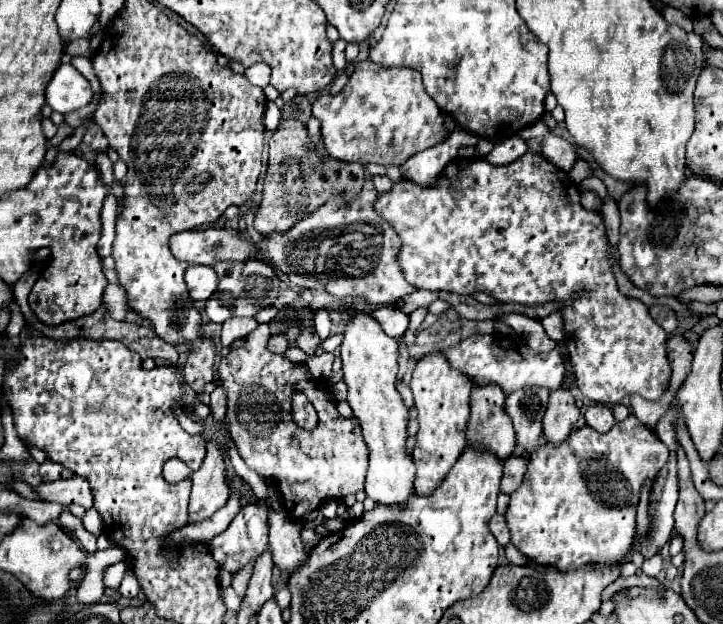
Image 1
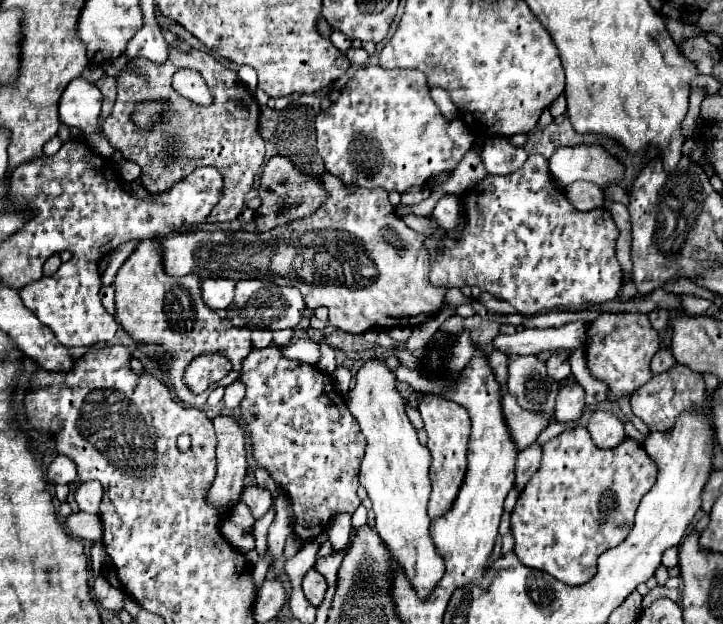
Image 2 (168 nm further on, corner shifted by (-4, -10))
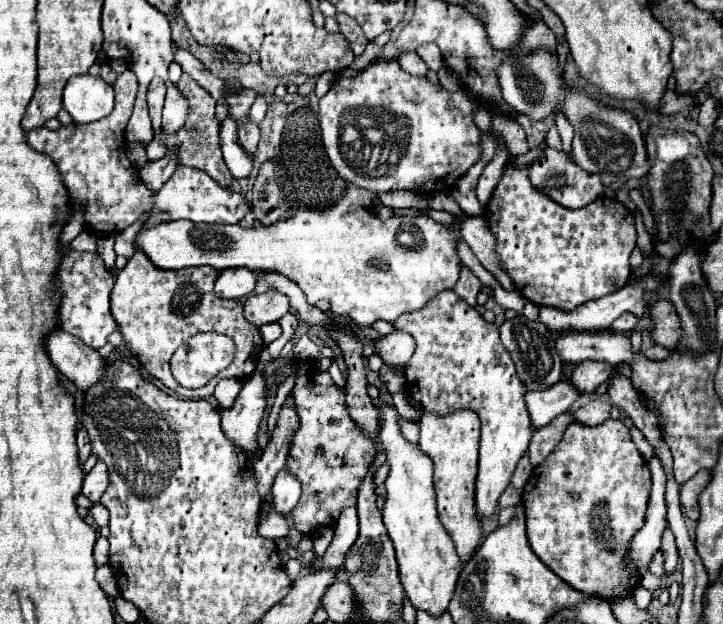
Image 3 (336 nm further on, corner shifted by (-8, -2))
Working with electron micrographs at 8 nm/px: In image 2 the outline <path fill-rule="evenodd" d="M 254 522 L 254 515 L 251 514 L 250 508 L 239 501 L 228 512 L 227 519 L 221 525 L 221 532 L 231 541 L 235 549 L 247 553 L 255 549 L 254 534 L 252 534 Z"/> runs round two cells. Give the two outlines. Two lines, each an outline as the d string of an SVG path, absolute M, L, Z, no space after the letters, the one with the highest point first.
M236 502L232 510L228 512L227 520L241 526L242 528L250 528L254 526L254 515L251 514L250 508L244 502Z
M227 519L221 525L221 532L223 536L227 537L235 549L240 550L242 553L250 552L255 549L254 534L252 534L252 527L242 528L237 526Z

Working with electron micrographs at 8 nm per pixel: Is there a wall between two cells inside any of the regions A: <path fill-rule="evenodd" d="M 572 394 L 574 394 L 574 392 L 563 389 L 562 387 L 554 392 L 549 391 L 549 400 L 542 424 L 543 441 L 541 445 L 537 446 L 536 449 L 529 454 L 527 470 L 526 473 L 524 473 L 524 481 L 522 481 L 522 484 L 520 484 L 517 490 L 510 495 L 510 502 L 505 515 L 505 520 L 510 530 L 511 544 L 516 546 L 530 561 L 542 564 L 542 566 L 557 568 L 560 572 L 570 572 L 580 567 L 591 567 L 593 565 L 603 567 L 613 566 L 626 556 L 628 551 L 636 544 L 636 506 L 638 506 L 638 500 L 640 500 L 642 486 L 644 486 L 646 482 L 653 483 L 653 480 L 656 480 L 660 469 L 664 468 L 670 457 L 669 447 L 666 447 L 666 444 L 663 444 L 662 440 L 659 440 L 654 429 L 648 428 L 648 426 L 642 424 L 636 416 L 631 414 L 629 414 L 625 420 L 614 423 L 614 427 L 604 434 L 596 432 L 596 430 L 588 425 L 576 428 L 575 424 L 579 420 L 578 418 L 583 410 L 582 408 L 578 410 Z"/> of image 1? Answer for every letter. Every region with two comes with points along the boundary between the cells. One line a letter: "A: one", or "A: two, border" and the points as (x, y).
A: two, border (575, 427), (557, 445), (548, 444), (543, 441)

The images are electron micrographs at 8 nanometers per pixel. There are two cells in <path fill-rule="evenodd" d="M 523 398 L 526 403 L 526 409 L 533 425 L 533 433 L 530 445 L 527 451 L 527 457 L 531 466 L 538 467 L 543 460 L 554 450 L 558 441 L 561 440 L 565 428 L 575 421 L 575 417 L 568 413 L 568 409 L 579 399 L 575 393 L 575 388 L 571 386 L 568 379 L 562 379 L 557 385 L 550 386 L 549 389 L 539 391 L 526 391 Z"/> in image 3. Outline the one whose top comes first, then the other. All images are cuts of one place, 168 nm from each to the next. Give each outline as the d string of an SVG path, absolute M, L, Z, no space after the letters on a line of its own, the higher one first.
M562 379L549 389L526 391L523 398L533 429L540 429L557 416L568 412L570 406L579 399L579 395L568 379Z
M566 412L554 421L540 429L533 429L532 439L527 451L527 457L531 466L538 467L543 460L554 450L558 441L561 440L565 428L575 421L573 415Z

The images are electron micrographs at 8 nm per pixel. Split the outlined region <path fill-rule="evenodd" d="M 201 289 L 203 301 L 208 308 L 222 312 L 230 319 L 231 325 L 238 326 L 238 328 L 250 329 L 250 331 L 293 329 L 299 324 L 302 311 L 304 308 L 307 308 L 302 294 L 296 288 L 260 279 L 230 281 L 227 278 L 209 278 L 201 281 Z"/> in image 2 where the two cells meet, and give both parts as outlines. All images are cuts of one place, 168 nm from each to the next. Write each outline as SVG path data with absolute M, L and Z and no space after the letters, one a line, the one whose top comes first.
M227 278L201 281L202 298L206 306L214 311L226 311L234 300L236 283Z
M249 279L237 281L233 302L223 314L230 319L231 325L253 330L293 329L302 317L306 307L299 290L287 285Z

